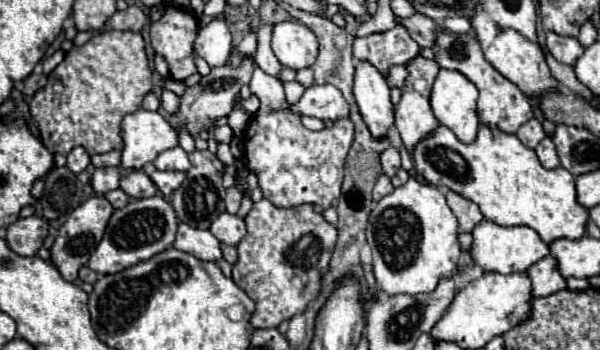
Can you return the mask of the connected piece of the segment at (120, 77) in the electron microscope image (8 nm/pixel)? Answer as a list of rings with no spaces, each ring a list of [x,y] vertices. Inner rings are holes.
[[[109,29],[93,39],[89,39],[81,47],[73,47],[65,53],[65,59],[51,71],[45,89],[39,89],[31,103],[31,117],[39,125],[41,141],[51,153],[67,155],[73,147],[81,145],[89,155],[107,153],[111,149],[121,149],[121,121],[127,113],[135,113],[141,109],[143,97],[151,91],[151,69],[145,55],[145,41],[139,31],[117,31]]]

